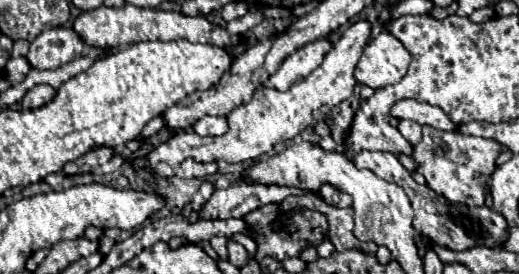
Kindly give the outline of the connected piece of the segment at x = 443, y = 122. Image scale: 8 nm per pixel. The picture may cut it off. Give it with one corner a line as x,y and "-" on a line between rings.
400,100
392,106
390,114
398,120
408,118
422,126
426,124
426,126
432,126
438,130
456,130
456,124
450,122
450,118
444,114
444,110
440,110
438,106
418,102
418,100

